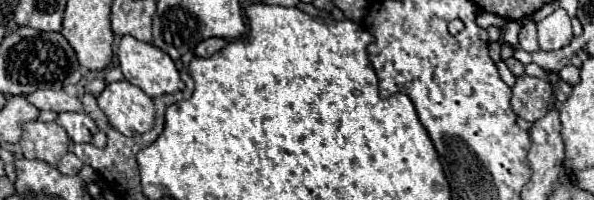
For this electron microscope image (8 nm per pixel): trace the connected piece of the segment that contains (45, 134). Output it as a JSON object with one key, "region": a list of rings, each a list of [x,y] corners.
{"region":[[[28,121],[22,127],[22,137],[34,143],[36,157],[50,165],[56,165],[62,155],[68,151],[70,137],[68,133],[56,123],[42,123],[42,121]]]}

